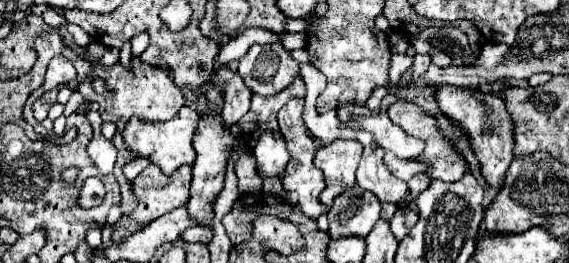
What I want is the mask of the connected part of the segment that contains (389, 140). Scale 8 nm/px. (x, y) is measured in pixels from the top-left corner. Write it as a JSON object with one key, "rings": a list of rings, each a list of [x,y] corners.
{"rings":[[[388,93],[381,102],[378,115],[354,117],[360,123],[362,131],[372,133],[372,139],[384,151],[392,151],[398,159],[416,159],[424,151],[424,141],[410,137],[402,127],[396,127],[388,117],[388,107],[397,101],[396,94]]]}

